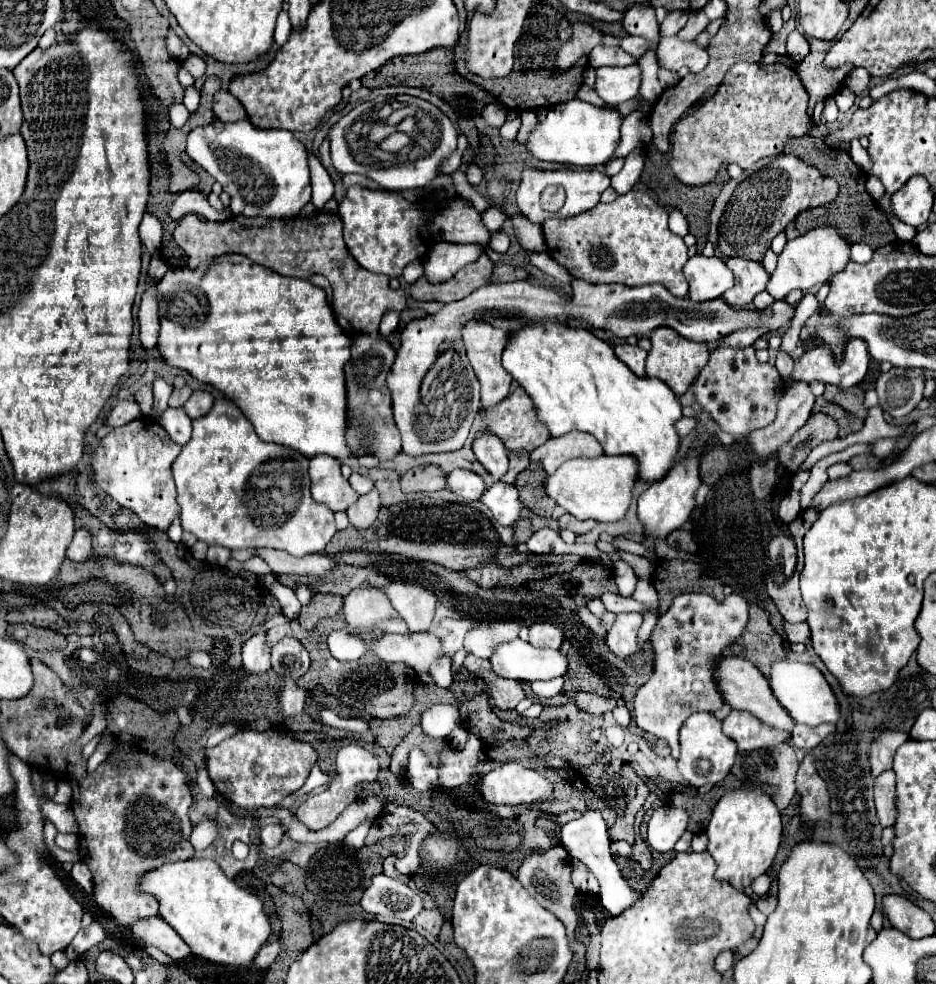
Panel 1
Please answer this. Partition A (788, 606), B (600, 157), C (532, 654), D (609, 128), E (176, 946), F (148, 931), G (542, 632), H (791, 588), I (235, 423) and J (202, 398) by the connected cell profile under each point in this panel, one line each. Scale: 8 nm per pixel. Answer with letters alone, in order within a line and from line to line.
A H
B D
C
E F
G
I
J

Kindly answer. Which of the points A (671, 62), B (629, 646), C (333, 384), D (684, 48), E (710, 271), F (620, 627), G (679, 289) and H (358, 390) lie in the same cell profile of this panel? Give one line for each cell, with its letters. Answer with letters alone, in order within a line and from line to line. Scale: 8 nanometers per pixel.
A D
B F
C
E
G
H

